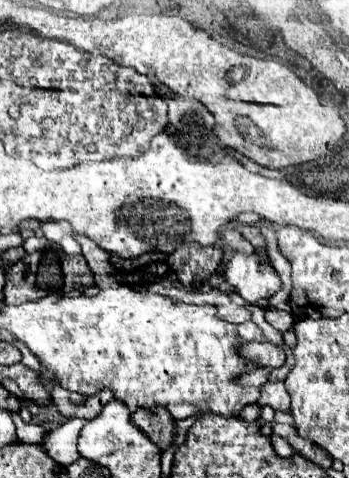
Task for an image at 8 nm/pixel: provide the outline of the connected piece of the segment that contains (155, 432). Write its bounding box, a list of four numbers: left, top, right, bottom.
[132,411,176,451]

